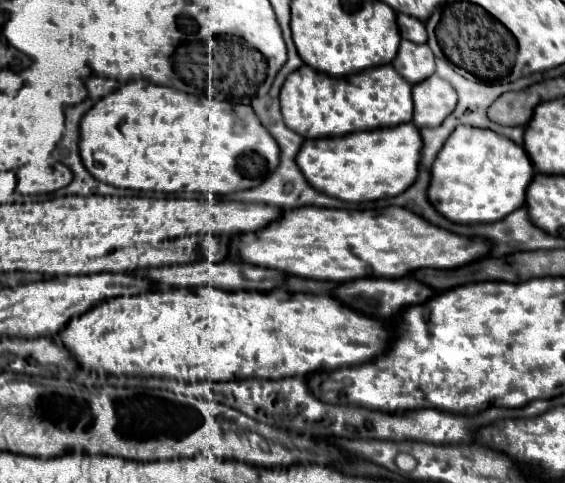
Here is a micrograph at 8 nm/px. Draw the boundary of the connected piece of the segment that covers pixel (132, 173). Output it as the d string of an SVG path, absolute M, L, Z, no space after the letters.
M144 79L102 97L84 115L78 145L82 163L94 179L122 189L165 194L228 195L256 187L276 169L280 155L252 107L188 95Z

